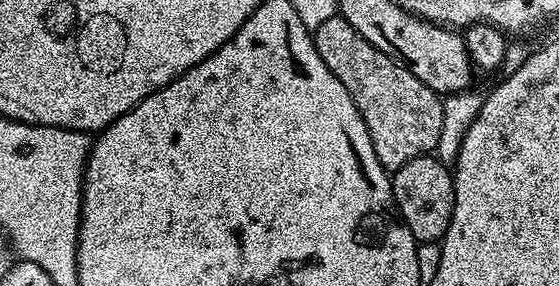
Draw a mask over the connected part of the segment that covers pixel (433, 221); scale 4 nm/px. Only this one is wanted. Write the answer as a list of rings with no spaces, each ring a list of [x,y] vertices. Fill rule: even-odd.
[[[433,154],[421,155],[393,172],[394,206],[419,244],[438,243],[446,235],[454,212],[454,176]]]

